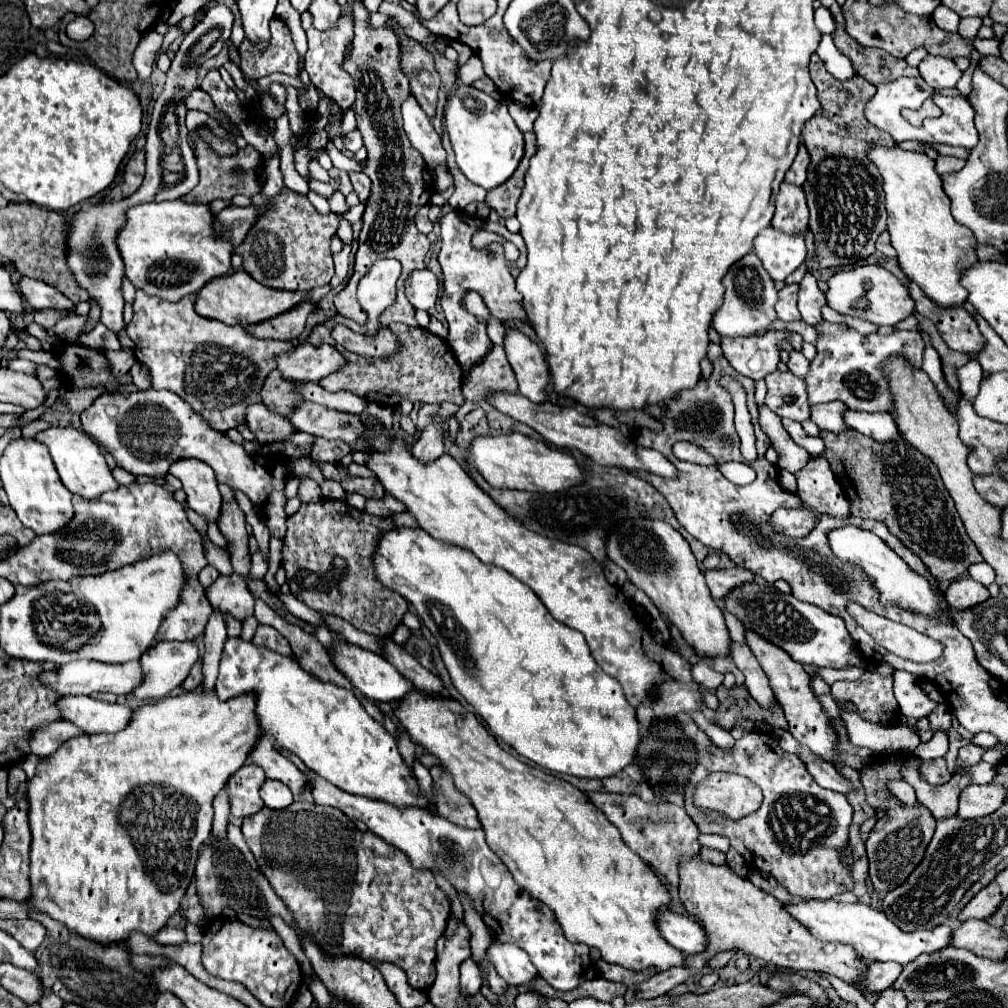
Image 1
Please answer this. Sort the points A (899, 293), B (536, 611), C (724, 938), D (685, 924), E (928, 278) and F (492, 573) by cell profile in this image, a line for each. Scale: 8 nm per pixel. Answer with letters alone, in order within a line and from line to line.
A
B F
C
D
E

